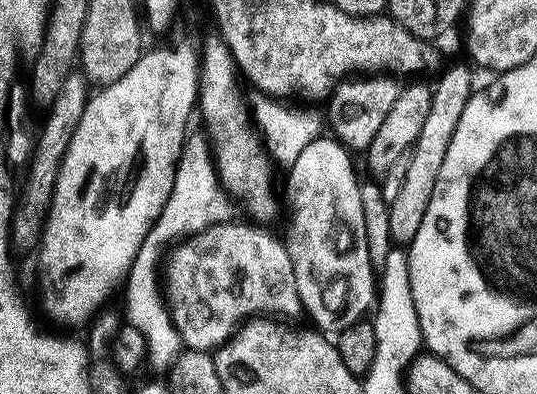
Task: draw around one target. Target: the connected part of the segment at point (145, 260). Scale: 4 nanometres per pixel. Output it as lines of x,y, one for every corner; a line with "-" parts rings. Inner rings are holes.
197,141
195,143
184,142
183,148
187,153
182,153
187,159
187,169
185,169
185,159
179,159
178,167
175,170
173,187
170,197
166,200
165,207
159,212
159,217
152,222
152,227
141,247
135,256
130,271
125,278
125,303
127,305
126,322
135,329
141,331
147,343
147,363
148,366
157,372
154,374
163,375
167,370
174,368
174,363
179,354
183,351
183,344
175,324
172,323
170,310
166,306
161,285
157,283
157,269
161,259
161,253
165,245
169,243
186,240
191,236
201,233
211,226
228,224
232,220
234,200
224,193
197,193
-
195,145
195,153
193,153
-
193,157
195,157
195,167
193,167

